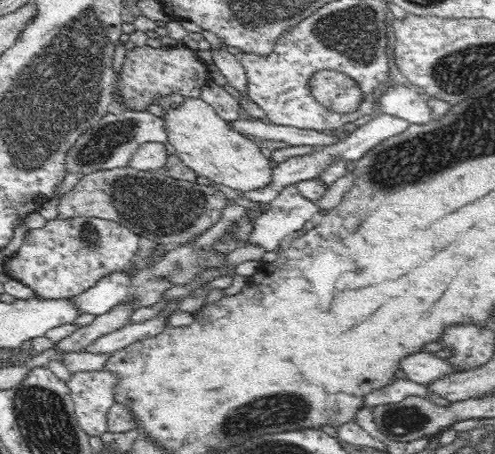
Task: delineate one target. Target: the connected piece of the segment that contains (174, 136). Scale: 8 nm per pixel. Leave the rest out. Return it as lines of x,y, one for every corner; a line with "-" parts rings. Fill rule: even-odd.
187,97
177,106
165,110
161,117
167,130
167,141
196,175
242,192
266,188
272,182
271,160
262,155
259,141
238,132
230,121
224,120
201,98

